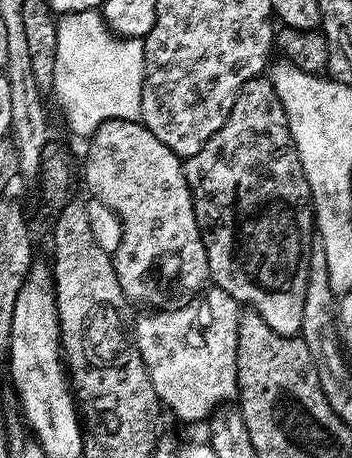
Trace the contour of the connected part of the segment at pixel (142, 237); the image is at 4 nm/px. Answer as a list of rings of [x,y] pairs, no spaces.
[[[105,120],[90,135],[87,146],[87,159],[81,162],[81,178],[87,181],[87,190],[94,201],[105,204],[121,220],[121,244],[114,252],[115,272],[123,289],[123,297],[128,303],[140,302],[143,308],[159,308],[164,305],[163,293],[170,288],[171,282],[179,278],[183,290],[199,292],[208,285],[207,253],[201,240],[199,225],[195,219],[193,200],[189,184],[185,180],[183,162],[142,121]]]

